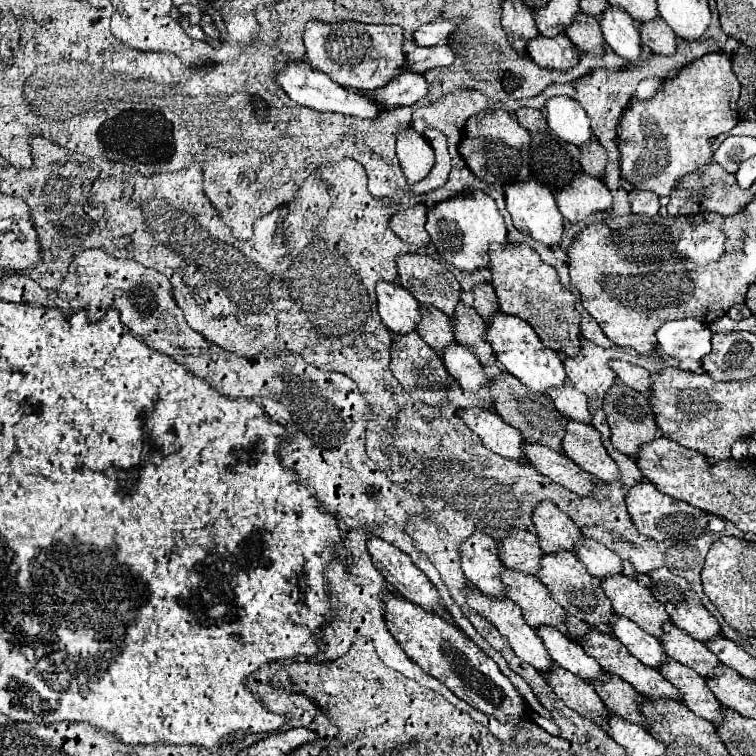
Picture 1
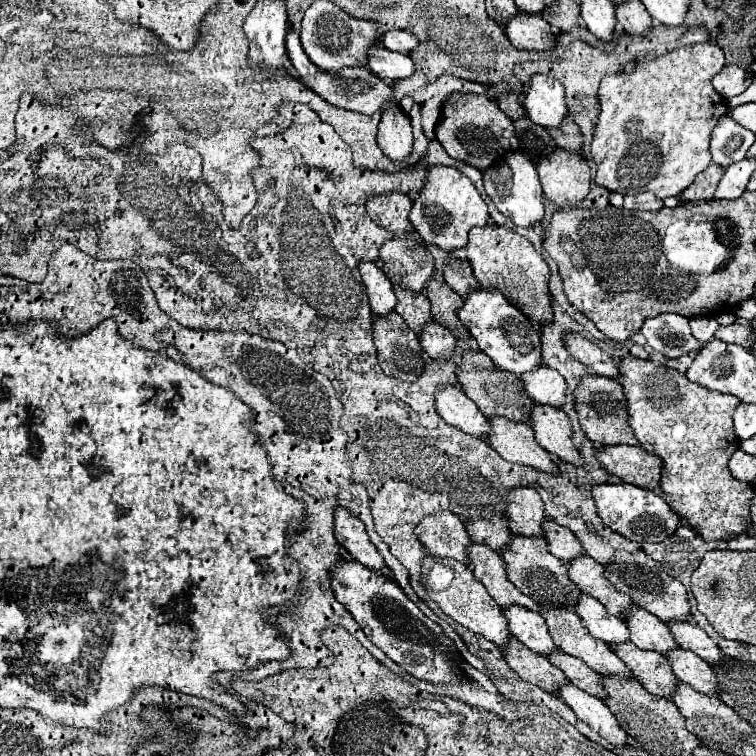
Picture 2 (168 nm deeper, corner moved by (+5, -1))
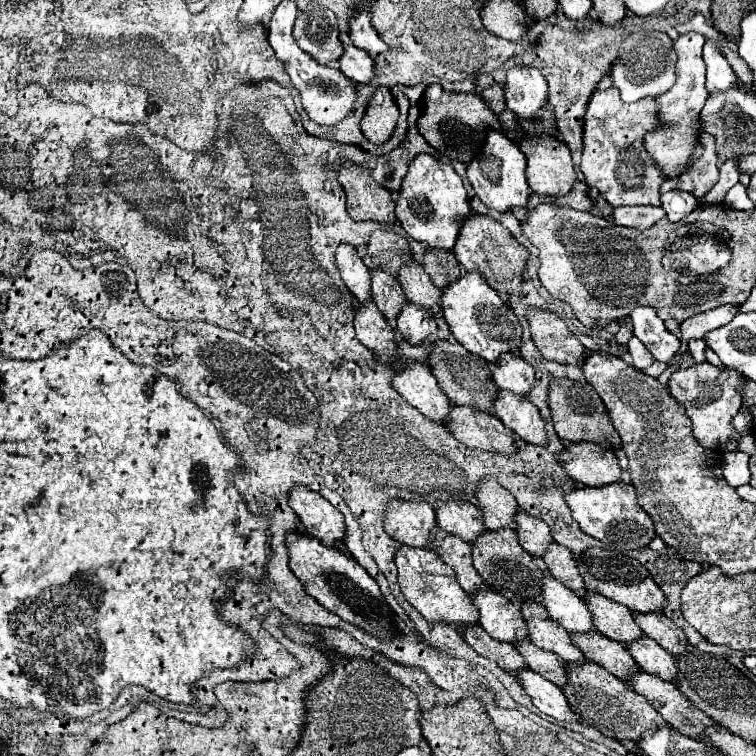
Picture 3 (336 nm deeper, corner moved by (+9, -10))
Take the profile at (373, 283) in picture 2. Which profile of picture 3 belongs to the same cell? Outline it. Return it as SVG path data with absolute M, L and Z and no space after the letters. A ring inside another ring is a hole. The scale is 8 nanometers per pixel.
M342 244L342 248L336 252L336 266L342 272L342 280L346 282L348 290L358 298L360 304L366 304L372 298L372 278L360 254L354 248Z

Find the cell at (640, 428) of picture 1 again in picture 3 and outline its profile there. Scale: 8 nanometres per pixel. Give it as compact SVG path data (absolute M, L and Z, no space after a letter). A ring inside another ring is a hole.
M570 378L556 380L554 386L550 386L548 400L550 400L550 410L552 410L556 434L562 440L568 440L568 442L574 442L574 444L578 444L578 442L596 442L596 444L602 444L604 448L610 448L610 450L622 448L622 440L620 440L616 428L612 426L610 414L604 406L602 398L594 392L592 384L574 382Z

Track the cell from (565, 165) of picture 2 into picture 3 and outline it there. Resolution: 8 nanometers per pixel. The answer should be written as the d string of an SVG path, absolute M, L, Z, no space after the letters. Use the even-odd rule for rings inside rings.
M534 136L522 140L520 150L528 158L526 174L532 192L546 198L560 198L572 190L576 172L566 144L552 136Z

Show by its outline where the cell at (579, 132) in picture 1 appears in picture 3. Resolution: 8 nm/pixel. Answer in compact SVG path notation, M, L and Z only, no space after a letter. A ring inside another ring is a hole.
M514 66L506 72L506 106L524 120L536 120L548 100L548 84L536 68Z

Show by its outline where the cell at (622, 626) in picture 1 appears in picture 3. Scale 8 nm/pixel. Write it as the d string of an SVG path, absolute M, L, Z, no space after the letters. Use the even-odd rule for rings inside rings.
M544 572L542 598L544 598L544 606L550 612L550 616L570 634L574 632L596 634L598 632L598 628L592 622L592 612L584 604L584 600L574 596L570 588L564 588L558 580L554 580L550 572Z

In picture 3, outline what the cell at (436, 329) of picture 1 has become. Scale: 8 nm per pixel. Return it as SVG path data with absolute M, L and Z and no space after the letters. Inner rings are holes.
M380 270L372 272L372 298L378 310L388 320L398 318L398 314L402 312L402 306L408 302L400 282L388 272L380 272Z

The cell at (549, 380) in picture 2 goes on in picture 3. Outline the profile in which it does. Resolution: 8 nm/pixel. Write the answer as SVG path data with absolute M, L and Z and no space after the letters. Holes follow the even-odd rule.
M502 356L502 364L496 364L492 372L498 388L514 392L516 396L528 398L530 392L534 390L536 384L534 368L520 356Z

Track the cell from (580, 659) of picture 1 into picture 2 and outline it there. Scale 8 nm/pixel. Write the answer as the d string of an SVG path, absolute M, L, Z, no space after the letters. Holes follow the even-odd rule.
M510 605L504 609L504 617L508 619L508 631L528 649L540 655L550 655L556 649L540 613L530 611L522 605Z

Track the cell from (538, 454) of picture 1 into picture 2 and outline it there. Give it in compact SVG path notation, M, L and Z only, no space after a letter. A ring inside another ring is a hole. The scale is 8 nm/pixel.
M494 417L490 421L490 431L486 443L506 461L538 467L542 471L554 471L554 461L534 439L534 433L526 423L516 423L506 417Z

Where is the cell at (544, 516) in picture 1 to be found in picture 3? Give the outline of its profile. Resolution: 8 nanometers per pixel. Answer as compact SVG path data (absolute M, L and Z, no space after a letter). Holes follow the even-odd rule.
M486 478L476 496L480 500L480 508L484 512L484 524L488 530L516 526L516 514L520 512L520 506L516 498L494 478Z

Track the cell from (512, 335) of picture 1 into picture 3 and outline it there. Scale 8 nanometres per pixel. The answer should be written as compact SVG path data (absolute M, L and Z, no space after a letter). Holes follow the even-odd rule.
M462 272L456 284L450 284L442 290L442 308L444 318L456 336L456 340L472 354L482 360L496 364L502 354L518 354L522 344L522 326L514 310L492 290L478 272Z

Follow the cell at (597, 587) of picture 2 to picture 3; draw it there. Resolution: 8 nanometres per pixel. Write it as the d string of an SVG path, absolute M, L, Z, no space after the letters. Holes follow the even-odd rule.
M550 544L550 548L546 550L546 554L542 556L542 560L546 562L548 570L552 572L552 576L564 584L566 588L570 588L576 596L584 598L588 588L584 586L584 578L580 576L578 572L578 564L572 556L572 552L566 548L566 546L560 546L560 544Z

